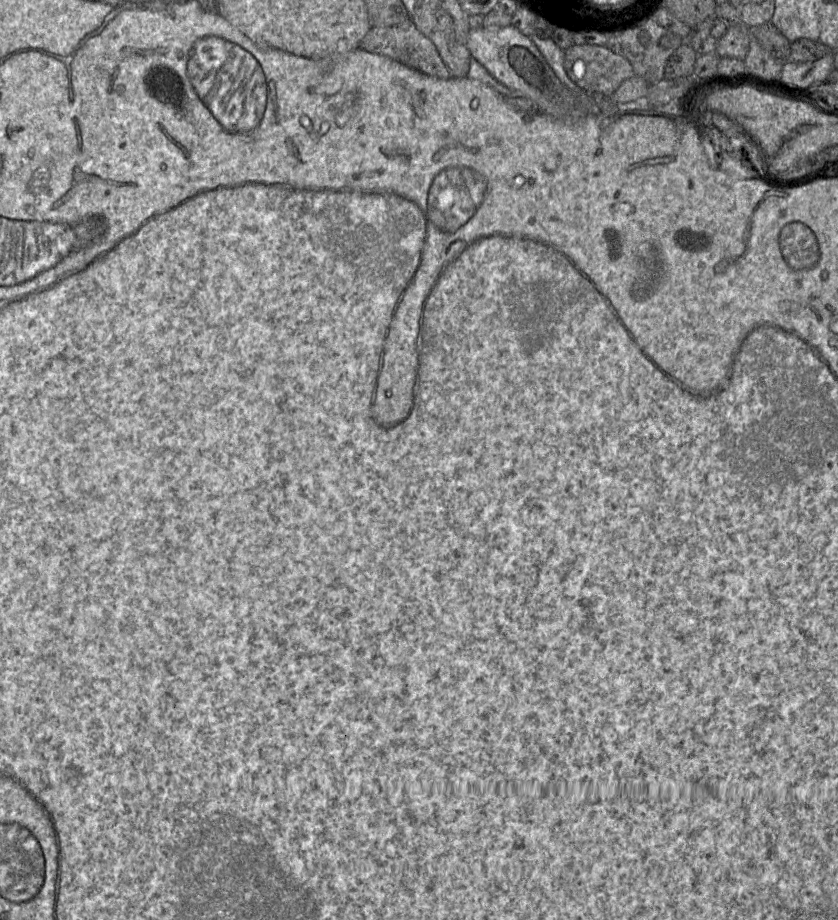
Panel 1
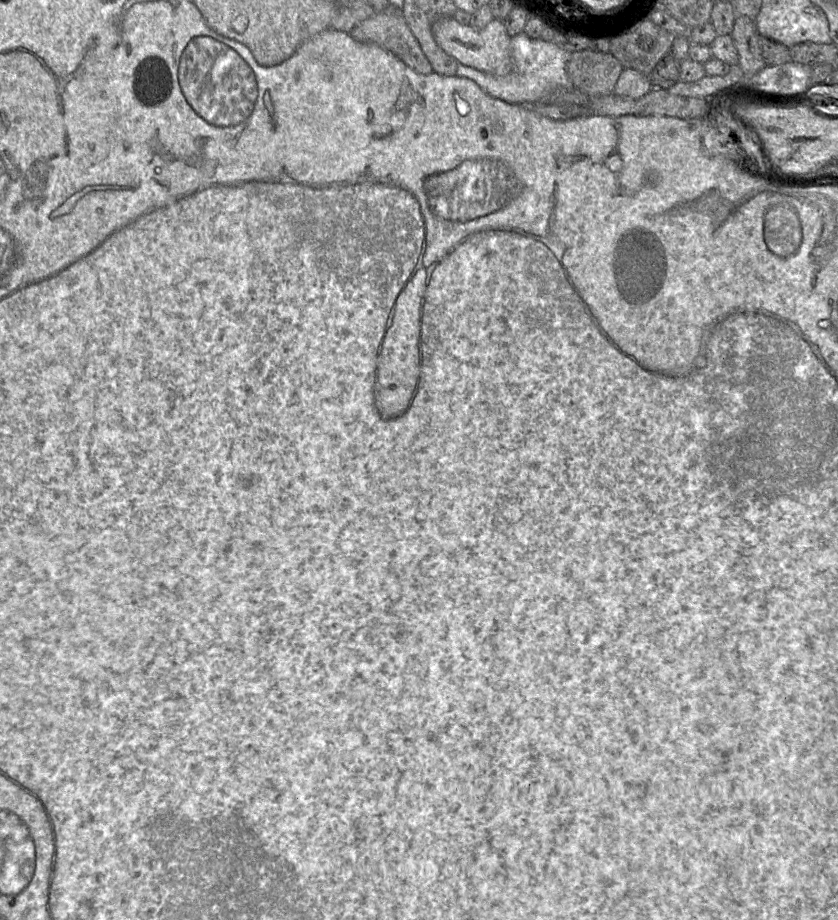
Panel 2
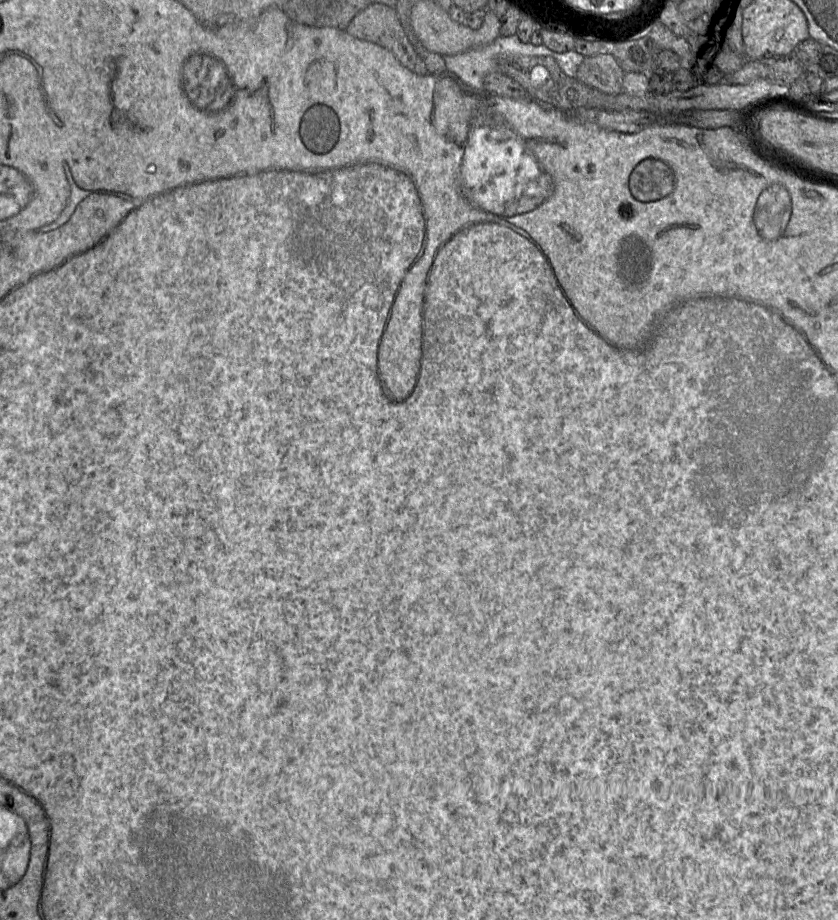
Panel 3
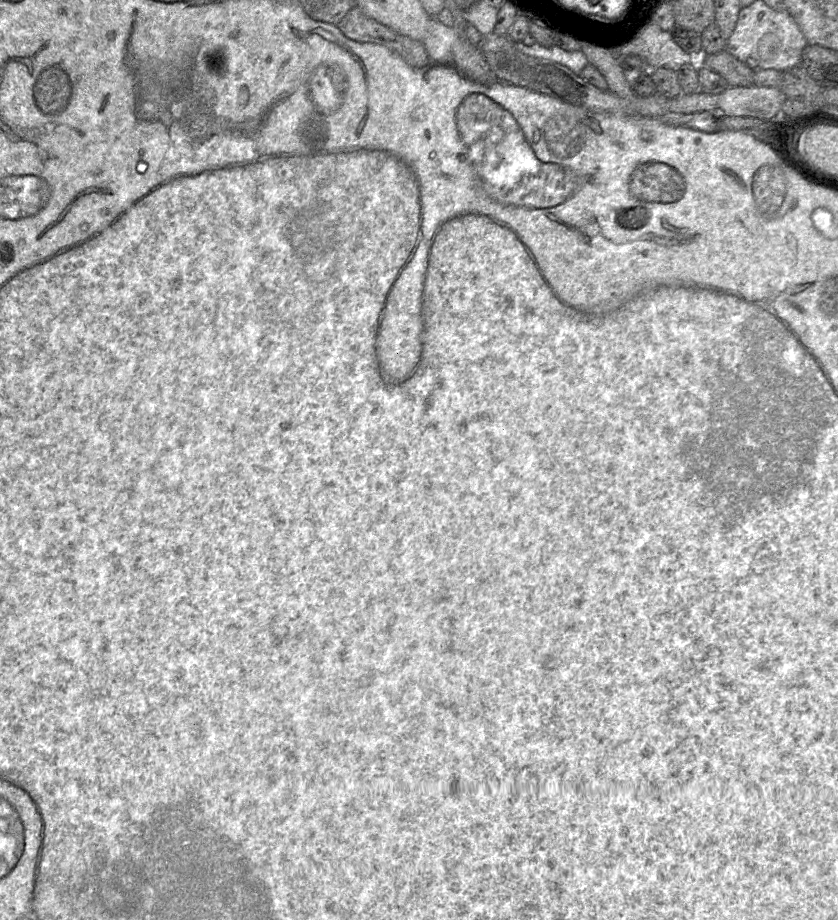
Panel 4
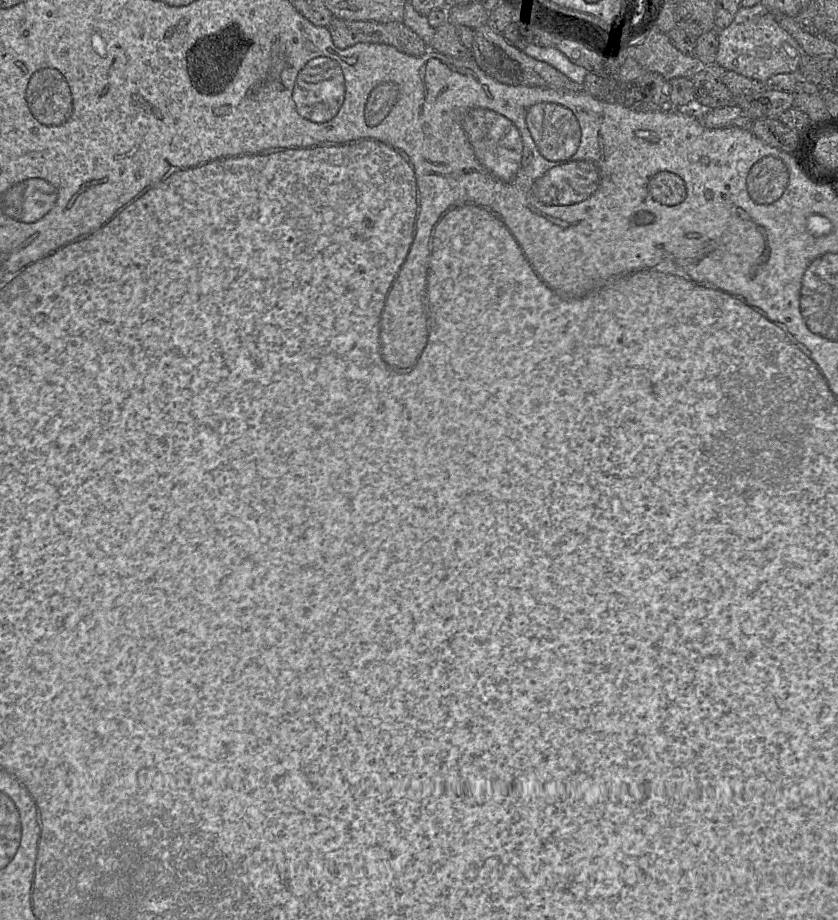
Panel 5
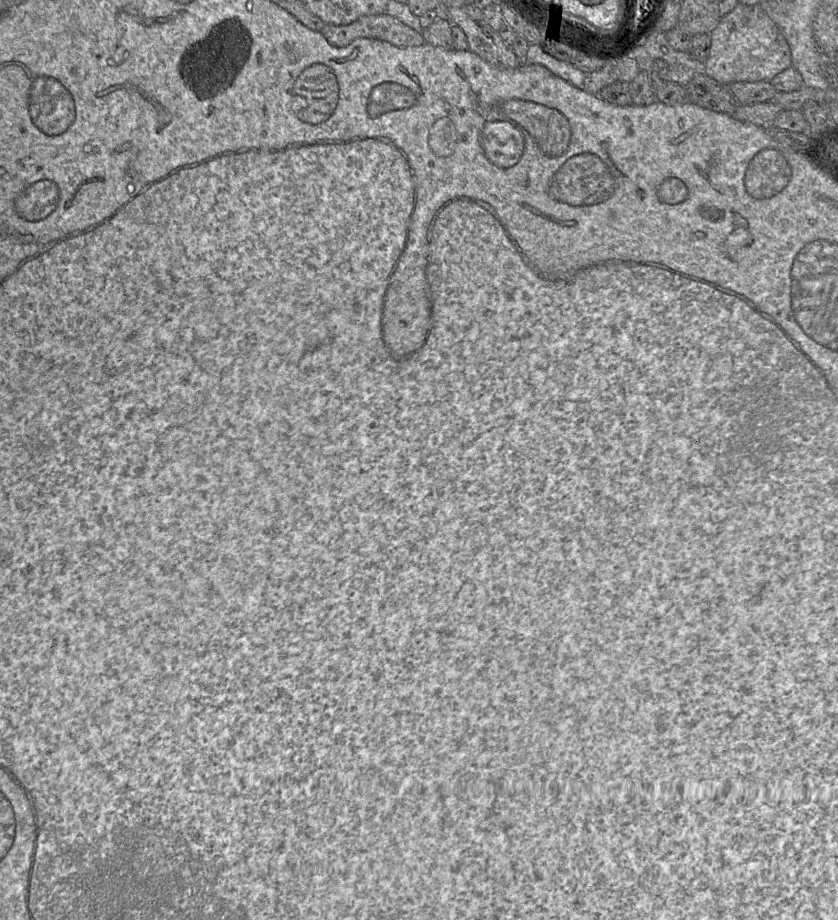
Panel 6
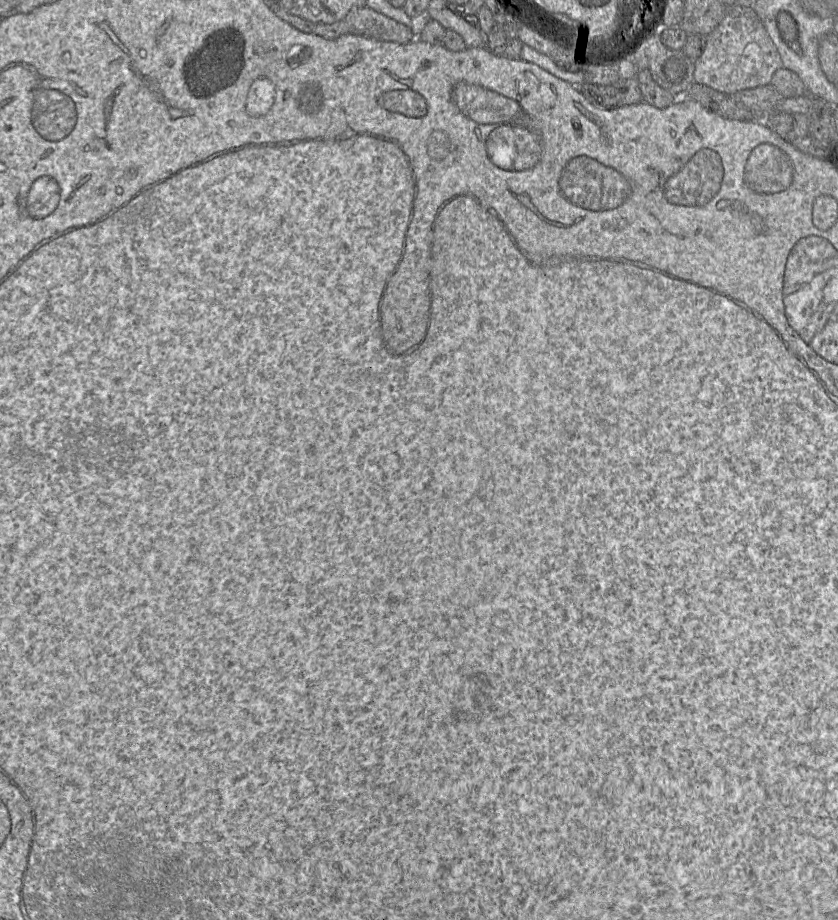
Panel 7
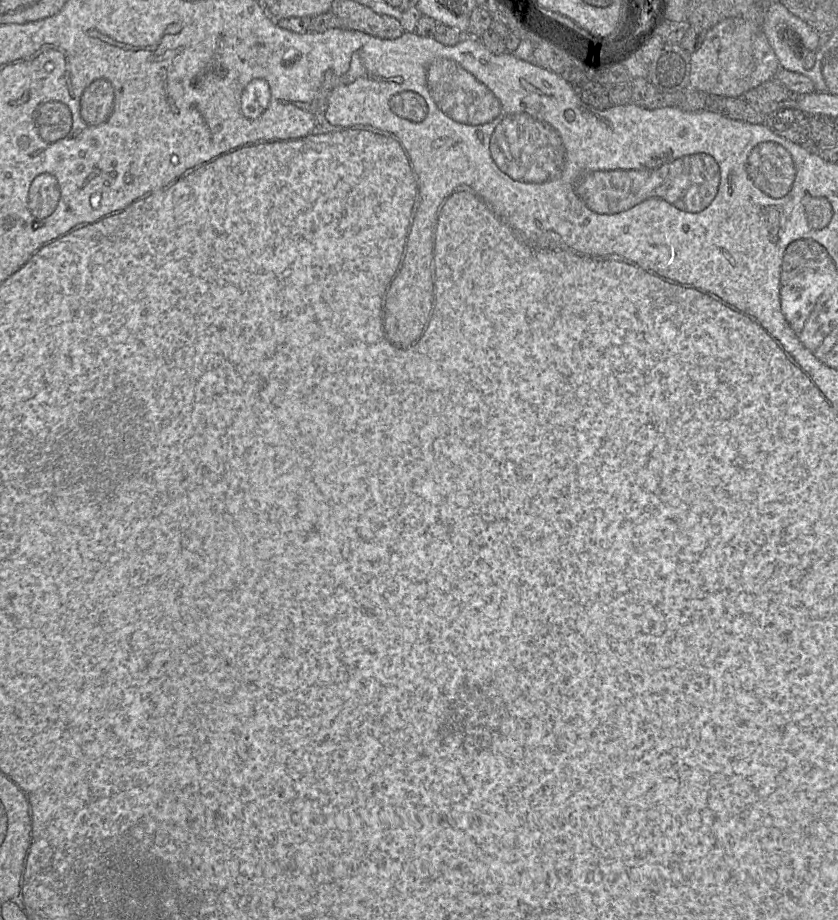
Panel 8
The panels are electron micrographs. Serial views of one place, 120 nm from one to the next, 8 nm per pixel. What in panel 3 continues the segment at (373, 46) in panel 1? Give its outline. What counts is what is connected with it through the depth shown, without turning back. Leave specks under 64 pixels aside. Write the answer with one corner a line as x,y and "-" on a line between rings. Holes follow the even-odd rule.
380,2
370,3
352,19
346,31
389,49
411,71
421,75
428,73
394,6

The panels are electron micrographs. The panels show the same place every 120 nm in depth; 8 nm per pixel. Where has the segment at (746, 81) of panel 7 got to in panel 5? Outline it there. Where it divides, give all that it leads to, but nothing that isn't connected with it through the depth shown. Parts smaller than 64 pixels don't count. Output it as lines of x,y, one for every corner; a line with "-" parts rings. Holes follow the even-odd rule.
762,3
752,7
741,6
732,23
725,29
717,31
717,35
719,45
715,62
727,70
761,82
766,82
777,74
798,71
803,55
801,46
788,31
779,25
772,11

